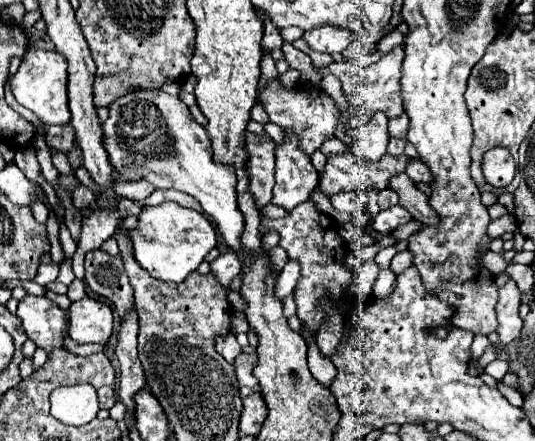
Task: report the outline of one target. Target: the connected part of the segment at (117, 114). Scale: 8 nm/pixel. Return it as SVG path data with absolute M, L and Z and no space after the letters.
M132 91L116 99L108 109L110 109L110 117L106 123L102 123L104 147L110 155L112 165L118 169L118 179L120 181L146 179L156 189L176 189L176 191L192 195L196 201L200 201L204 213L214 219L220 233L224 235L226 245L230 249L238 249L244 217L240 215L240 209L236 205L236 173L232 167L212 161L210 139L204 127L200 127L192 119L188 107L178 97L168 95L164 91Z

